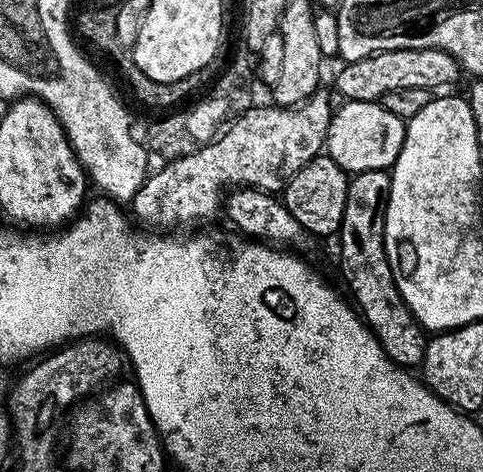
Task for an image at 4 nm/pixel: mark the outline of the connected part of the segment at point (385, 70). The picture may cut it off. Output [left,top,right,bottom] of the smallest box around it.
[336,49,462,102]

